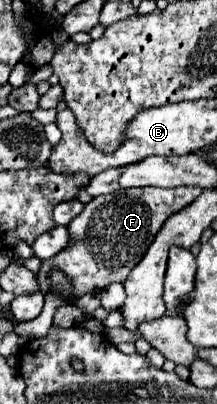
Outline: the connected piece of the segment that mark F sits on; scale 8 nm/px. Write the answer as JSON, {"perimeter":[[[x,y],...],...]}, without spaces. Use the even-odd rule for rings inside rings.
{"perimeter":[[[129,188],[113,194],[97,196],[85,210],[75,216],[69,224],[71,242],[57,256],[43,260],[41,272],[37,274],[43,294],[49,292],[49,272],[59,270],[71,280],[71,292],[83,296],[91,290],[103,290],[111,282],[125,282],[131,268],[143,258],[147,246],[153,242],[155,234],[163,222],[189,206],[201,190],[159,190],[159,188]]]}

